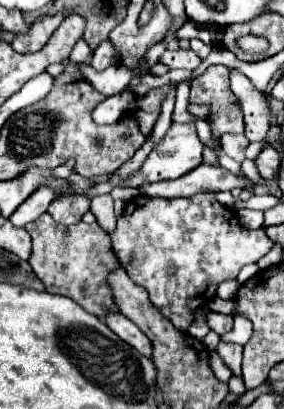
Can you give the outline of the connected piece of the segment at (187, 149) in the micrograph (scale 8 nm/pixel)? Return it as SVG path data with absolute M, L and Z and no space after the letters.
M187 122L187 124L171 124L167 134L163 136L163 140L151 150L151 154L145 158L143 166L129 176L125 182L121 182L119 186L131 186L131 188L139 188L145 182L159 182L159 180L173 180L173 178L181 178L183 174L187 174L189 170L195 170L199 164L203 162L203 144L197 138L195 132L195 124Z

